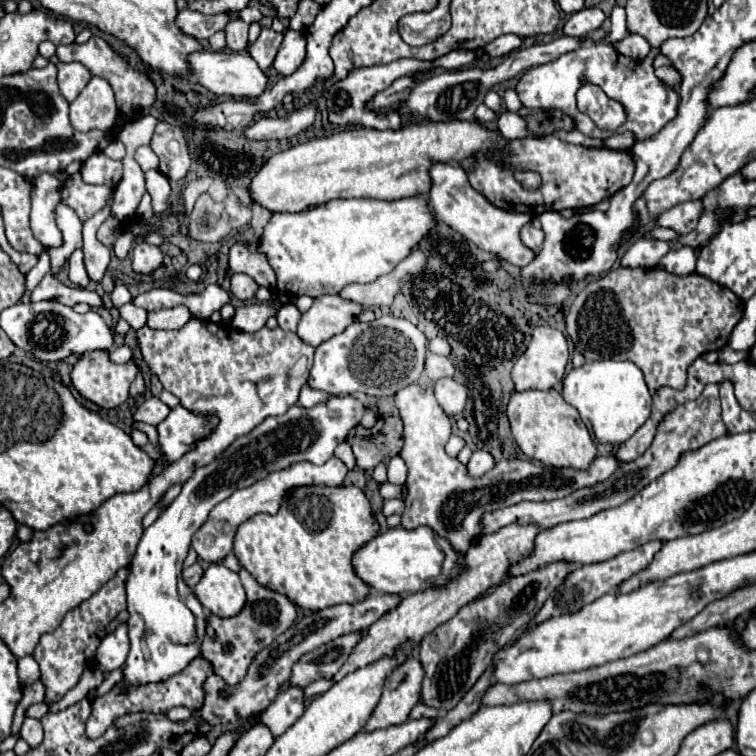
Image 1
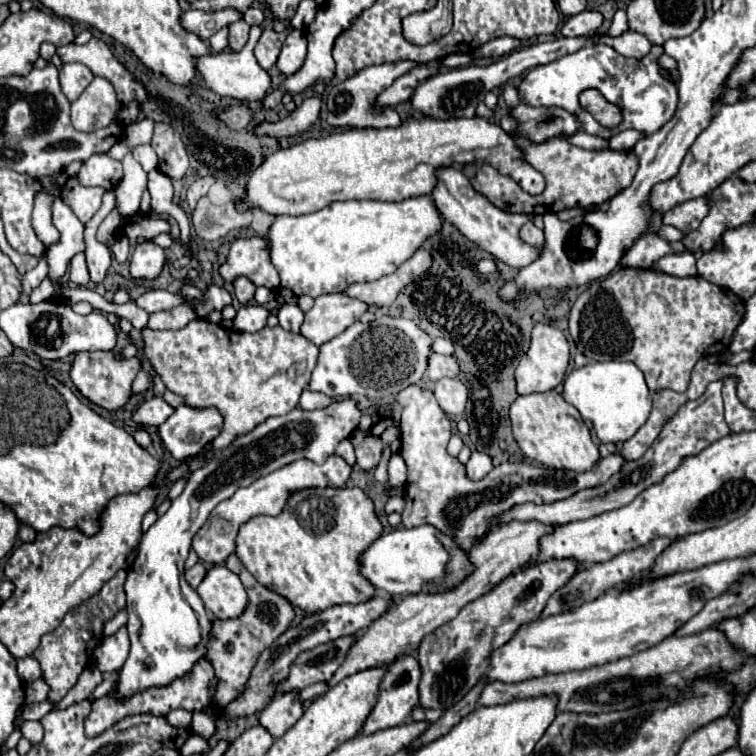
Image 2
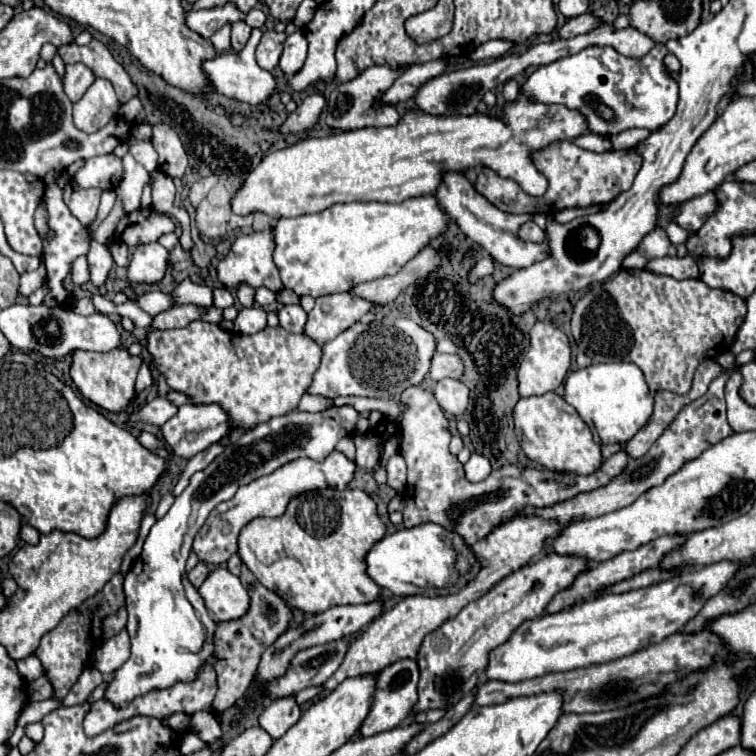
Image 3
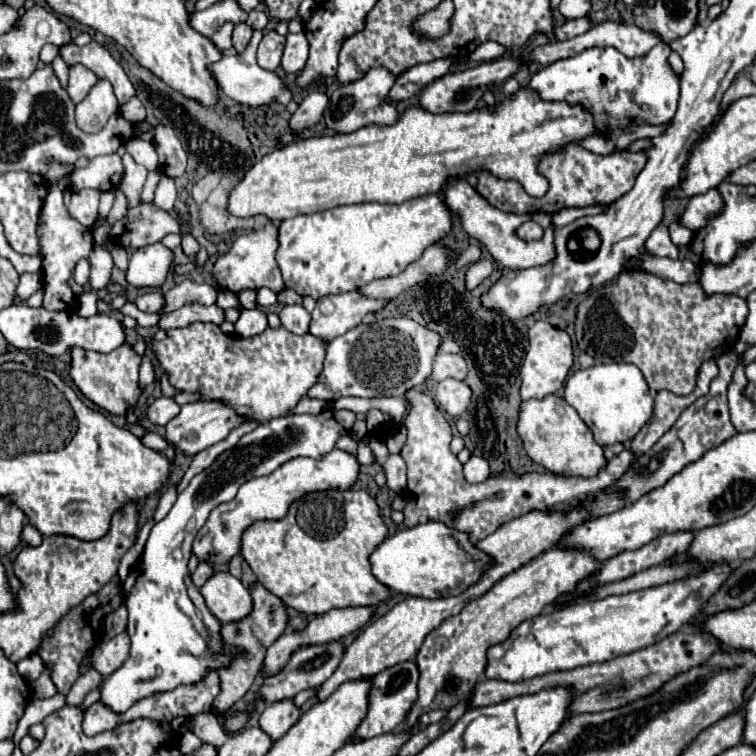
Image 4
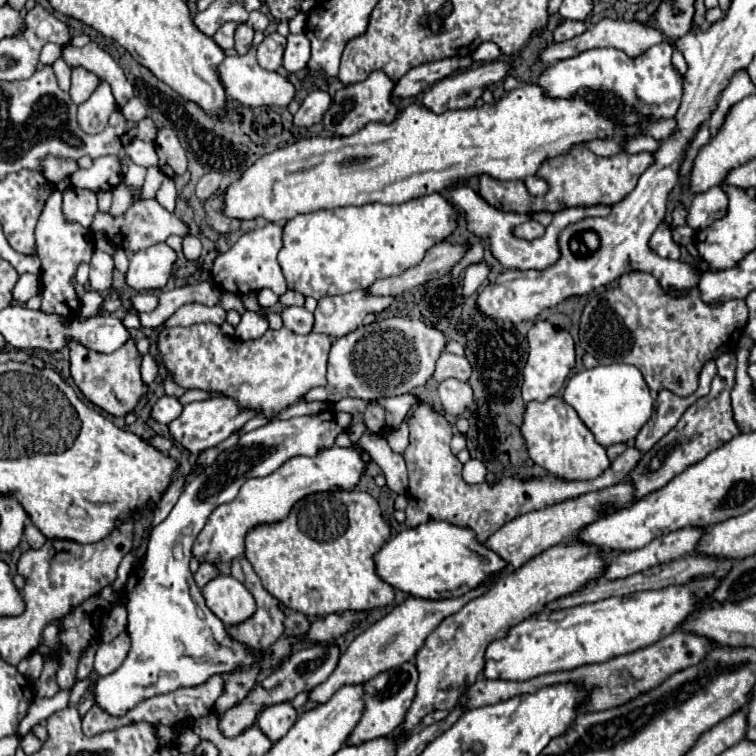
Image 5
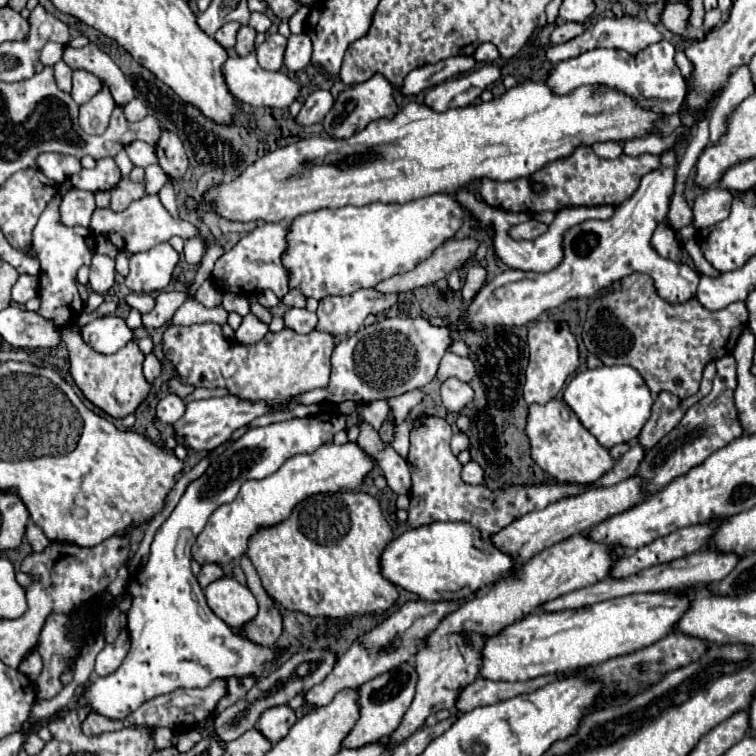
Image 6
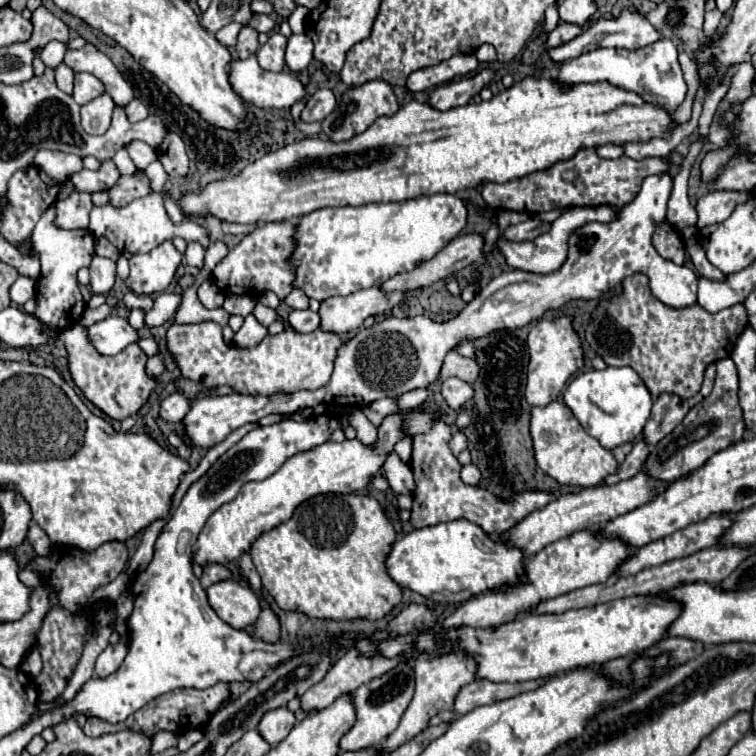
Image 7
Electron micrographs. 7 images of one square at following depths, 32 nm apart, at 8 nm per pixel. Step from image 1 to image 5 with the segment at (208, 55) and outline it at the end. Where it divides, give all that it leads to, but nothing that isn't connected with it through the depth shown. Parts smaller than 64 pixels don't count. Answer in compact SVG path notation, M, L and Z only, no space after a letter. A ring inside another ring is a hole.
M256 31L254 34L254 40L252 40L252 46L250 50L244 54L244 56L226 56L216 72L220 76L220 82L224 86L224 92L228 94L228 98L232 100L238 100L240 104L246 104L246 106L288 106L290 100L294 98L294 86L280 74L276 72L268 72L264 68L258 66L256 62L256 46L264 39L264 33Z

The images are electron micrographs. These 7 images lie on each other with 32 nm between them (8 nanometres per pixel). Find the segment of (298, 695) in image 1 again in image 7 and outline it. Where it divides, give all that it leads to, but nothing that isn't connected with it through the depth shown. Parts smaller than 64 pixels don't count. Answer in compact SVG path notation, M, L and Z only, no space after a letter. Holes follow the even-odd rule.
M282 706L282 708L274 708L262 716L262 720L258 724L258 732L262 734L262 738L268 744L276 746L278 742L282 742L288 736L288 732L292 730L294 724L296 724L294 714L286 706Z

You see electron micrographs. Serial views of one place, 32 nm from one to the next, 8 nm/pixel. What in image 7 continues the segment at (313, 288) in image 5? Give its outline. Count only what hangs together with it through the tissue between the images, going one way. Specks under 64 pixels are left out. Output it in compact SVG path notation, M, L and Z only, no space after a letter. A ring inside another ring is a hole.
M432 194L432 196L420 196L414 200L408 200L404 204L398 202L378 202L378 204L364 204L364 206L342 206L342 208L320 208L314 210L310 214L304 214L298 222L296 222L296 230L294 230L294 252L292 256L286 260L290 266L294 266L296 270L296 280L294 280L294 288L300 288L308 298L316 298L318 302L322 302L324 298L332 298L332 296L348 296L356 290L362 288L372 288L372 286L380 286L380 282L386 282L388 278L414 270L414 266L418 262L424 262L428 258L432 258L432 254L436 254L436 250L444 248L452 238L458 236L458 232L466 226L466 204L456 196L456 194Z

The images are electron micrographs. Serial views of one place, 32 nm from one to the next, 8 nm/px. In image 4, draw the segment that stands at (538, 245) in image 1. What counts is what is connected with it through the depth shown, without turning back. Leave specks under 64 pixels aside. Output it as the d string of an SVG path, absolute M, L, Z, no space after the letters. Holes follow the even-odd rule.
M532 220L530 222L524 222L520 228L518 228L518 236L525 241L539 240L544 235L544 229L539 224L534 224Z

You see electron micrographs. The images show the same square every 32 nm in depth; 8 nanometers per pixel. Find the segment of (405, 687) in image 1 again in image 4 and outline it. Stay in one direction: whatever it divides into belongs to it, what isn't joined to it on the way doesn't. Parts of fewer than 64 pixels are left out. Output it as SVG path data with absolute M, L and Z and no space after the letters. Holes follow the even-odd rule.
M404 662L398 666L392 666L372 678L372 690L370 690L370 702L368 702L368 714L360 722L356 730L356 738L374 738L378 734L386 734L396 730L400 724L404 724L412 704L416 702L416 684L418 684L418 668L416 662Z

